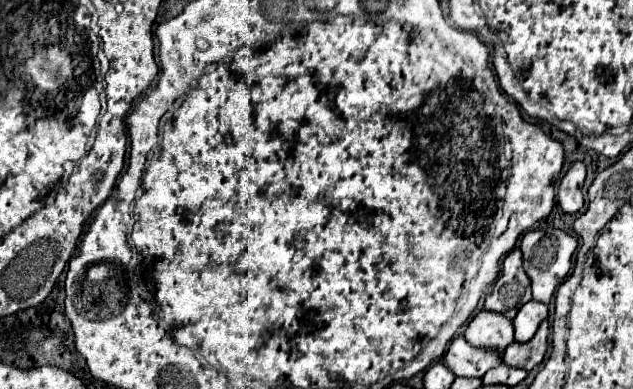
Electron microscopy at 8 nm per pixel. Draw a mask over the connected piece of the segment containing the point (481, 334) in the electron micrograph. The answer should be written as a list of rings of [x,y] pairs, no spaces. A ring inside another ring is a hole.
[[[478,311],[474,319],[468,323],[464,337],[476,347],[496,347],[500,351],[506,349],[510,341],[514,341],[514,325],[502,313]]]

